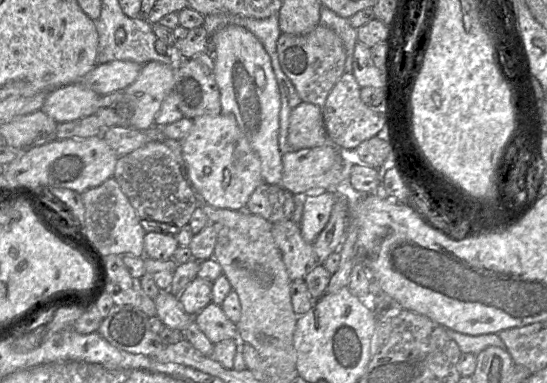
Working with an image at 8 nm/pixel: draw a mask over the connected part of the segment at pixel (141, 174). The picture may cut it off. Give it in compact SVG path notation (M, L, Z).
M150 141L119 157L113 178L129 199L146 233L162 232L176 235L190 222L193 212L202 203L185 176L183 163L178 162L178 154L162 141Z

